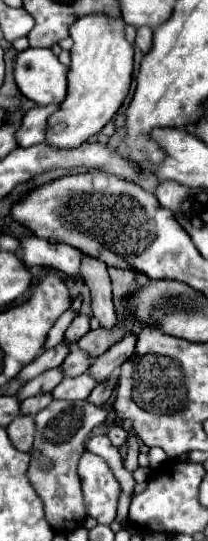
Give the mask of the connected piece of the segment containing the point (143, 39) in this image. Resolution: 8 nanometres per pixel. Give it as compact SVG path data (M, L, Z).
M139 27L137 29L137 37L135 37L135 45L147 53L151 49L151 41L153 41L153 29L151 27Z

